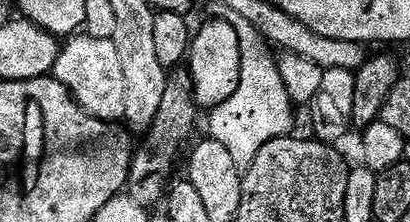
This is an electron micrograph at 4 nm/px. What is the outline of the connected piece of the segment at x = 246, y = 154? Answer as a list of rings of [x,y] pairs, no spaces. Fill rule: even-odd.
[[[238,26],[242,63],[240,64],[240,84],[224,104],[213,107],[210,114],[209,137],[214,138],[236,160],[238,169],[249,170],[256,152],[277,138],[287,137],[294,126],[295,103],[290,90],[278,67],[278,58],[266,37],[255,26]]]

